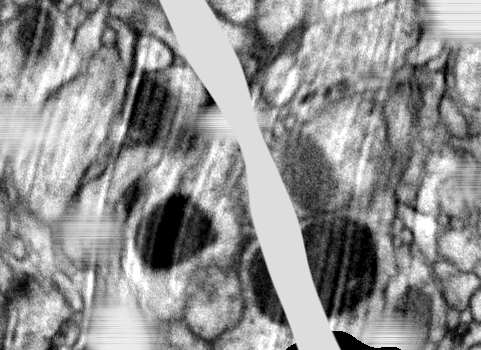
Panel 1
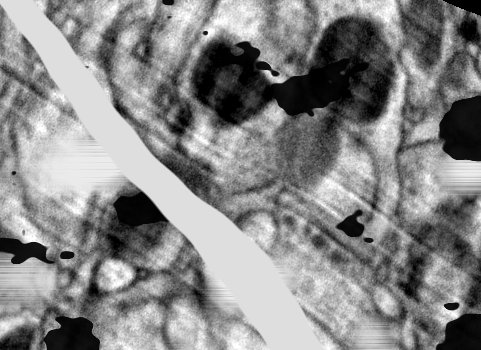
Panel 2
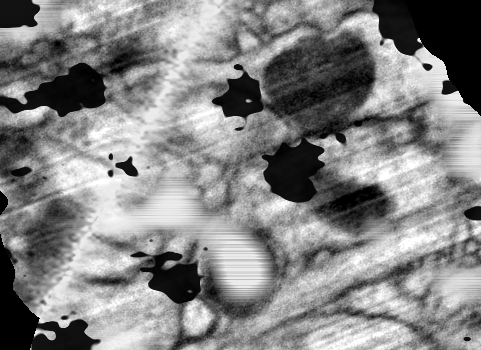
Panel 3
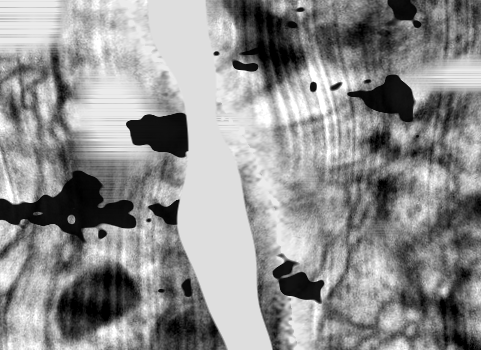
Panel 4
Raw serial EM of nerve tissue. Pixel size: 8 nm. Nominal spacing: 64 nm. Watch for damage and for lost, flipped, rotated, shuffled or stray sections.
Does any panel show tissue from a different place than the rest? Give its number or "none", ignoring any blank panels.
none

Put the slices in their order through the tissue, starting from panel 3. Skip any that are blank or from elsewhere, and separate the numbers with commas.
3, 4, 2, 1

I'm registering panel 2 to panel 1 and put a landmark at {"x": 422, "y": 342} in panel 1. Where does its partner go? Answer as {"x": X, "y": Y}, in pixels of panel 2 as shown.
{"x": 437, "y": 15}

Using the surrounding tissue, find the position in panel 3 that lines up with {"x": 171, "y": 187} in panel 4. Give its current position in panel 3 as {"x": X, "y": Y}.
{"x": 208, "y": 207}

